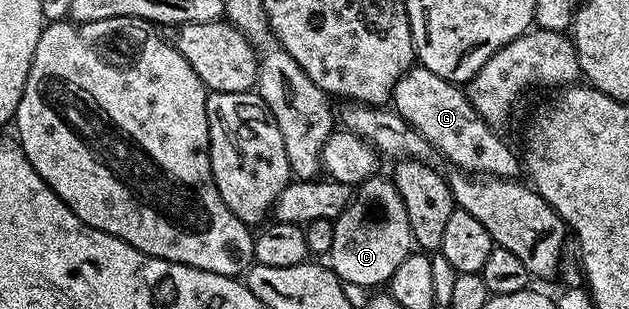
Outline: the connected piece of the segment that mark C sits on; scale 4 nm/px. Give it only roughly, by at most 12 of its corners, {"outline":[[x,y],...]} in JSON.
{"outline":[[377,174],[334,221],[330,267],[387,285],[414,251],[406,202]]}

